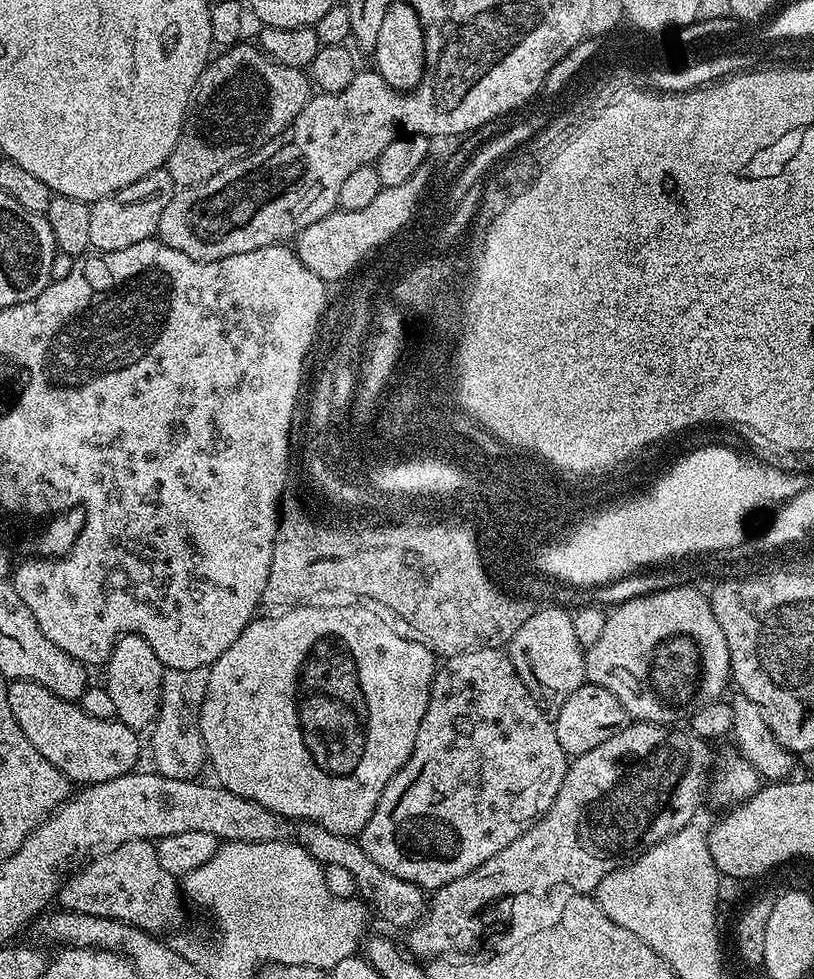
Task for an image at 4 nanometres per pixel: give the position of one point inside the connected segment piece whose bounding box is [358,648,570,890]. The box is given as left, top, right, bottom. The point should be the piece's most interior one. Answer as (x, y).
(486, 764)

